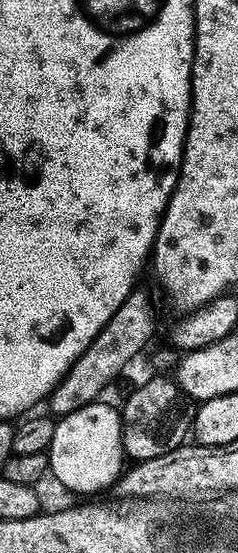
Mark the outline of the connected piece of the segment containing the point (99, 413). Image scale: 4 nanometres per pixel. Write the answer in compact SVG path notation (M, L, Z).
M94 401L83 405L83 409L75 409L75 413L60 416L55 422L55 437L51 437L48 449L49 475L57 478L69 491L74 491L81 497L93 497L96 491L109 487L118 482L127 463L125 446L121 440L121 413L120 410L106 401Z

